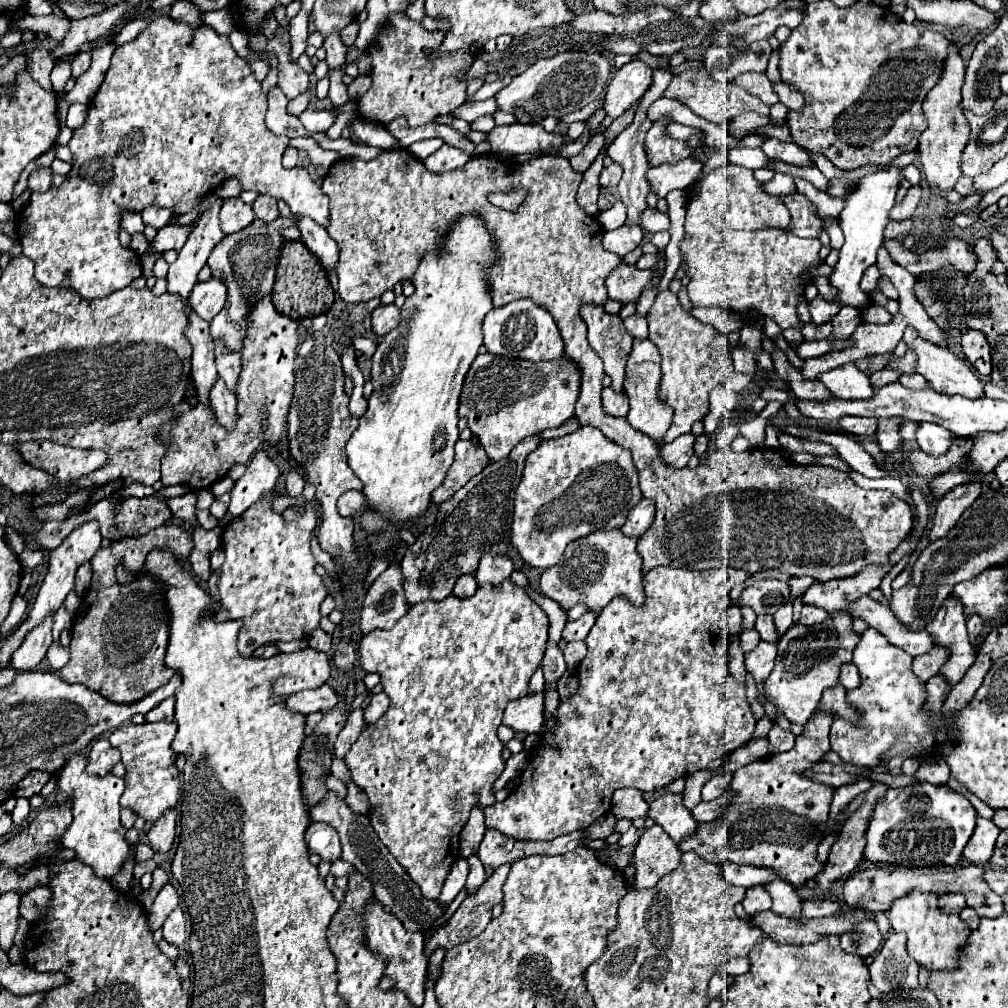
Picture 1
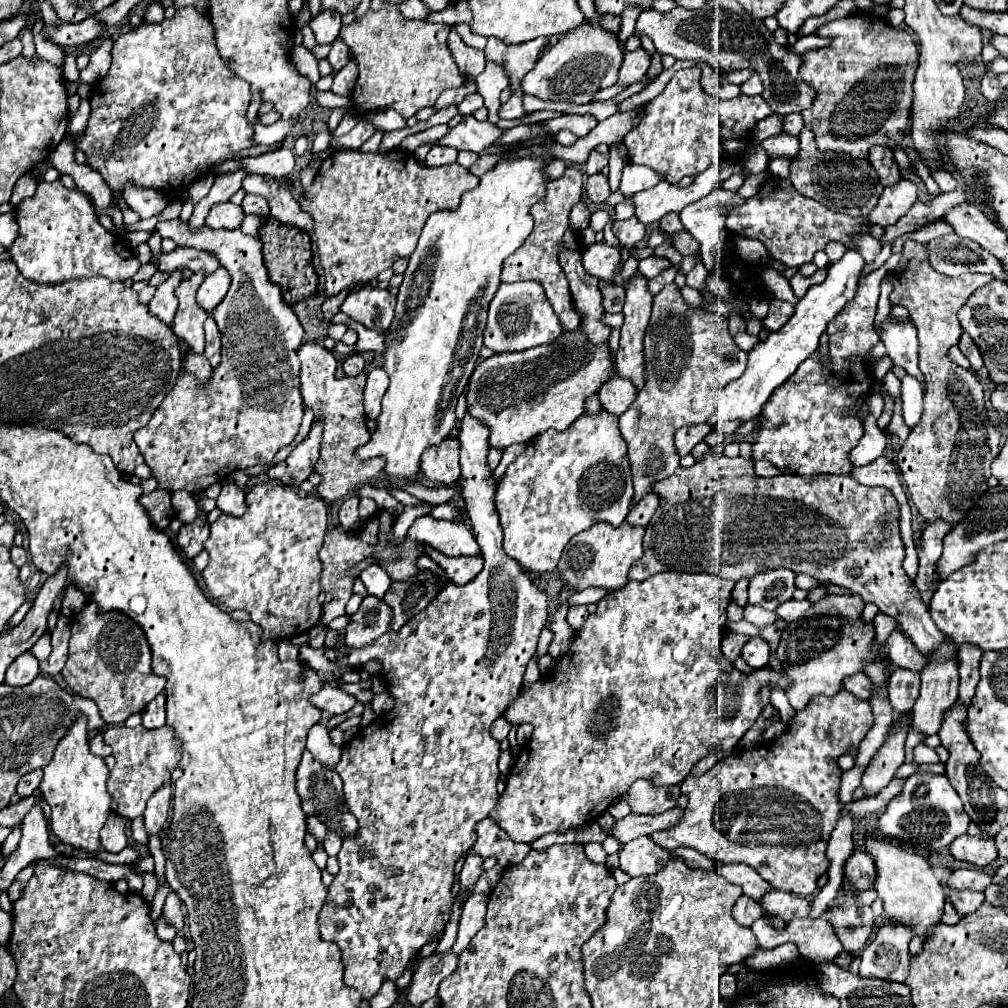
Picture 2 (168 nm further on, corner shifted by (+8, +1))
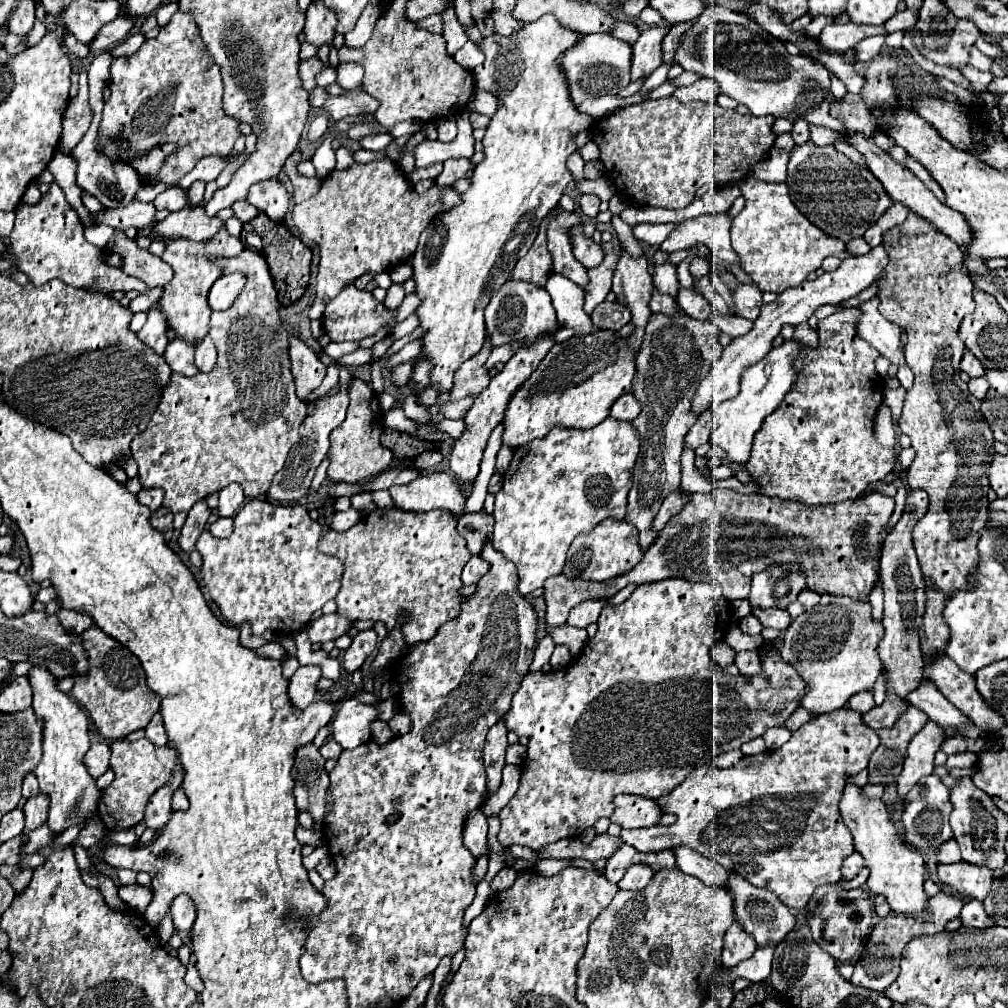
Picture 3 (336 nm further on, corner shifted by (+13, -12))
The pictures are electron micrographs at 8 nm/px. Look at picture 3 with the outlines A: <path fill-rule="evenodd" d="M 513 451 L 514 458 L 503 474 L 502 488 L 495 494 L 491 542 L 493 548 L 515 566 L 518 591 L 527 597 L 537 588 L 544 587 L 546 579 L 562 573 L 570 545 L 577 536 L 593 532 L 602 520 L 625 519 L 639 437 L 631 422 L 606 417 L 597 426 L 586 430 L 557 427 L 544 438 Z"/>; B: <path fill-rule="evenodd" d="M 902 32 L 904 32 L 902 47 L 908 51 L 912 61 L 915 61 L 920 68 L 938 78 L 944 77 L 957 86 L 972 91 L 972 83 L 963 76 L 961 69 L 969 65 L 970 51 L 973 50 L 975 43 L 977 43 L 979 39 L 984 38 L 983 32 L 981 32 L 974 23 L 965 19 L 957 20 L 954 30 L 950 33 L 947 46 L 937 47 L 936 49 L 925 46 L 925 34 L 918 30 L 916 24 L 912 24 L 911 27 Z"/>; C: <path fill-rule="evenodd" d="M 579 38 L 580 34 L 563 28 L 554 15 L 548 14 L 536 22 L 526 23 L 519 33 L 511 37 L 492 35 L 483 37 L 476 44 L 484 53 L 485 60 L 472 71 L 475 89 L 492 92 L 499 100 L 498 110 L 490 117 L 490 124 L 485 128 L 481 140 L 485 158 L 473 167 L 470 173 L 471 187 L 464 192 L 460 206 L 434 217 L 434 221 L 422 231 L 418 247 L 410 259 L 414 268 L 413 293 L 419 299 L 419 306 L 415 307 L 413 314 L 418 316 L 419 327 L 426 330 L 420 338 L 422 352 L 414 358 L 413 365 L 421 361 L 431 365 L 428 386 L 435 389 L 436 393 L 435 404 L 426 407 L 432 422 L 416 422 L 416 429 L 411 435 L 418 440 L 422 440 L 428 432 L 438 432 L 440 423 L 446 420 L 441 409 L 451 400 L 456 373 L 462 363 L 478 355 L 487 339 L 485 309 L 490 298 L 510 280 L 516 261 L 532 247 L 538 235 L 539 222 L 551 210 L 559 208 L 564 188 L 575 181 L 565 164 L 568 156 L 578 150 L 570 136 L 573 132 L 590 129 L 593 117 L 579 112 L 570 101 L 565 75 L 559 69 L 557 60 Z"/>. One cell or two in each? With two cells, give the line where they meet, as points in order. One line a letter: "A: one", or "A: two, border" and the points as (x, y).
A: one
B: two, border (908, 29), (911, 41), (925, 57), (936, 64), (952, 65), (960, 70)
C: one

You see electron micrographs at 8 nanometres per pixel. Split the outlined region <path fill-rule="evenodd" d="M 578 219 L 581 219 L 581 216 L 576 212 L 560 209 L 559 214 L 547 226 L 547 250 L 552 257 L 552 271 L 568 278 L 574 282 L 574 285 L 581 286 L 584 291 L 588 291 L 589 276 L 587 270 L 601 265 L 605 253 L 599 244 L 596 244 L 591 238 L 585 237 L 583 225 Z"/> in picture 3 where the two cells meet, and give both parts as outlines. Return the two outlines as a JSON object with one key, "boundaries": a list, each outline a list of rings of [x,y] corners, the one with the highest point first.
{"boundaries":[[[[560,209],[559,214],[547,226],[547,250],[552,257],[552,271],[588,291],[588,273],[584,266],[578,263],[572,251],[571,229],[581,223],[578,219],[581,219],[581,216],[576,212]]],[[[582,223],[571,229],[571,237],[573,254],[586,271],[602,264],[605,255],[603,248],[591,238],[585,237]]]]}

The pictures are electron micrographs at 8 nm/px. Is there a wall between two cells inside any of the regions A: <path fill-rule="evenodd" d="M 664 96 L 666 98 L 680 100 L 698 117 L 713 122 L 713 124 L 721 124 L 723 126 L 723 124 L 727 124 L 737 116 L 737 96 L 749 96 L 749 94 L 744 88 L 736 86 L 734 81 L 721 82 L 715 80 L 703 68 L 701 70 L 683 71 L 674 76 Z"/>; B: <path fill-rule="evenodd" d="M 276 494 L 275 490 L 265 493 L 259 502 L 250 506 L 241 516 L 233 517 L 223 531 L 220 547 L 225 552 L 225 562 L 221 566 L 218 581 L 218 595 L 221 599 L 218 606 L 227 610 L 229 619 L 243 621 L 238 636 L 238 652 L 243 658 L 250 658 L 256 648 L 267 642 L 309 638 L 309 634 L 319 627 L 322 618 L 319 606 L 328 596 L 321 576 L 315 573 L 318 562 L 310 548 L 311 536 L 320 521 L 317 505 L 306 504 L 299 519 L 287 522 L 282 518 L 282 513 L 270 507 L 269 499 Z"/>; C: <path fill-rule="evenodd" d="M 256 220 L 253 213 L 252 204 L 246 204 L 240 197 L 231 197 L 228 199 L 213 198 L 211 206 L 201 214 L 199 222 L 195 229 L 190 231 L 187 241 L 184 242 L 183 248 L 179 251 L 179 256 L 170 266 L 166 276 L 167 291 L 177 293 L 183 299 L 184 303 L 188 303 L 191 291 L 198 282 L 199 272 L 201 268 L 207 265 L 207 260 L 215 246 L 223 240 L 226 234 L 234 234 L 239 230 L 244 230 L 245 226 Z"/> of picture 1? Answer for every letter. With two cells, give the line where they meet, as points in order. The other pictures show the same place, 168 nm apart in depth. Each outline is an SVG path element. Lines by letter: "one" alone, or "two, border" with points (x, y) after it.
A: one
B: one
C: two, border (224, 199), (220, 206), (218, 217), (220, 229), (225, 235)

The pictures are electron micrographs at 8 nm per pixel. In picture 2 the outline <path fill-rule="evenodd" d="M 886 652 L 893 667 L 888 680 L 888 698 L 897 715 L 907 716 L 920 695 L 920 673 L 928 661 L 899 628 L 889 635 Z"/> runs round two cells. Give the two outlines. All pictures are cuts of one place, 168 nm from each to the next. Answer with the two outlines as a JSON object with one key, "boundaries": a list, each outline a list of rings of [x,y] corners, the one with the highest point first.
{"boundaries":[[[[896,628],[889,635],[886,643],[889,665],[893,668],[910,669],[914,673],[920,674],[924,666],[927,665],[926,656],[922,655],[912,645],[912,641],[904,635],[901,629]]],[[[893,668],[888,680],[888,698],[896,714],[909,715],[920,695],[920,674]]]]}

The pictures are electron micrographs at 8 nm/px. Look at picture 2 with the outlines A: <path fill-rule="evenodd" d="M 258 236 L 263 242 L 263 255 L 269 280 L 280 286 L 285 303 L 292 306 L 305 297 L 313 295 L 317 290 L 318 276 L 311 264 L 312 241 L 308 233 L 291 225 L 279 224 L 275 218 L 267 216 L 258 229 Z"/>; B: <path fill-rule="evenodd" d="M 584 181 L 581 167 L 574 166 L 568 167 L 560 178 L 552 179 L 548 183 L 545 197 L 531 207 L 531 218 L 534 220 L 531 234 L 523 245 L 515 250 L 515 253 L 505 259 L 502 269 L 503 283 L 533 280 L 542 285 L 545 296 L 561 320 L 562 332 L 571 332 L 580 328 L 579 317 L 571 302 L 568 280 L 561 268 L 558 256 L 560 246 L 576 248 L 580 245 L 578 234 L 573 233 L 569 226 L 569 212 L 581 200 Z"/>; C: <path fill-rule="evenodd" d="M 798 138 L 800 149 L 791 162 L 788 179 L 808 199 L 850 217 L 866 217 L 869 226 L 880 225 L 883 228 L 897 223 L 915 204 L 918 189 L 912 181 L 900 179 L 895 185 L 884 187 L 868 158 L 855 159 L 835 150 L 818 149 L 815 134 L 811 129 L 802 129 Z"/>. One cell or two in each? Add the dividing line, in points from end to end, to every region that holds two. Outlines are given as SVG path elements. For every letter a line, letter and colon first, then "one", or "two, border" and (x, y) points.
A: one
B: one
C: two, border (884, 187), (876, 204), (866, 215), (866, 218)

